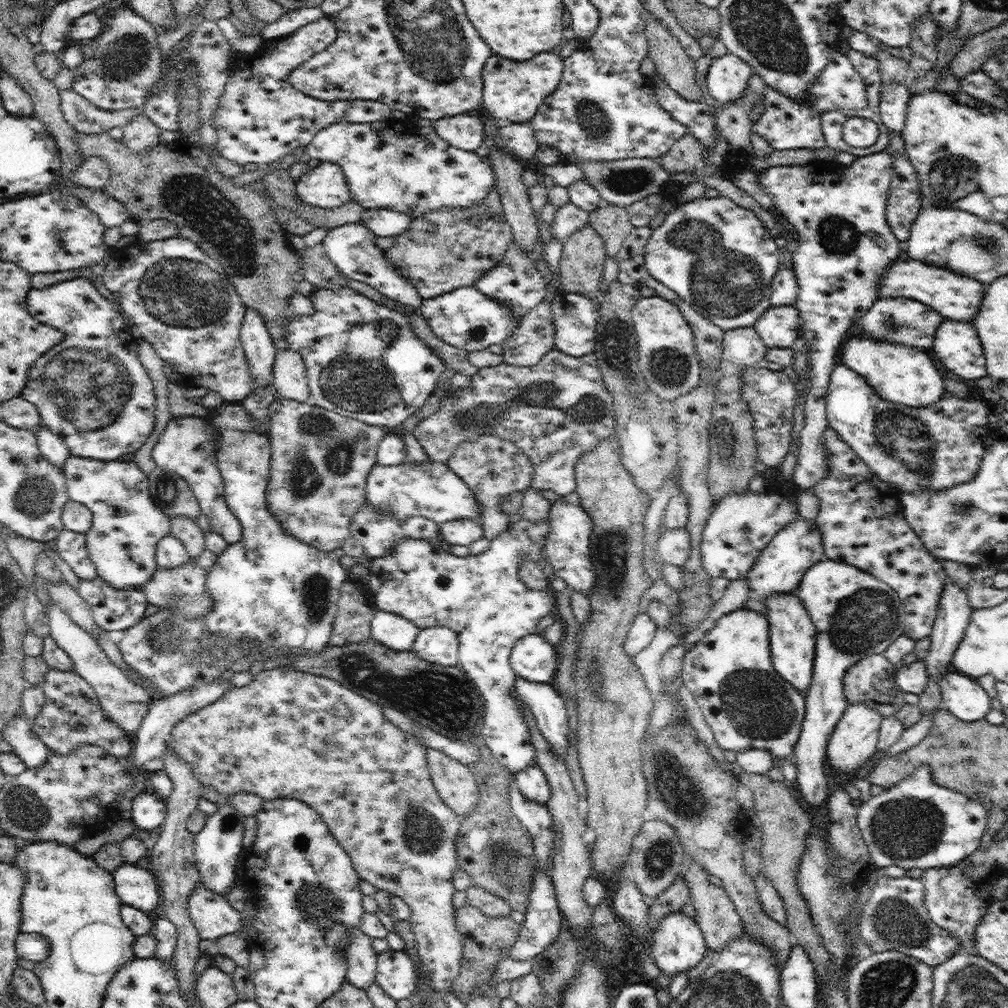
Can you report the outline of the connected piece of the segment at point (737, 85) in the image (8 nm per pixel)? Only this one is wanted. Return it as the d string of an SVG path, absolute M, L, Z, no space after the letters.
M735 54L713 58L706 75L709 94L721 103L734 103L746 93L752 74L751 66Z

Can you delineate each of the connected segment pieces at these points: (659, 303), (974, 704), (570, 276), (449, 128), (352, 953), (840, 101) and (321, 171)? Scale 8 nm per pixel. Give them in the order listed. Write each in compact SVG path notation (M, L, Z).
M652 296L640 298L631 311L637 336L639 369L648 387L663 399L676 400L692 391L701 380L701 364L688 321L673 302Z
M949 670L939 680L942 706L964 722L985 719L994 708L994 699L972 679L956 670Z
M588 225L572 233L564 243L560 260L561 284L565 291L594 297L603 280L607 260L605 243Z
M466 113L438 119L433 128L446 142L466 151L478 150L485 137L482 120Z
M360 928L352 930L352 944L346 952L348 982L367 992L376 978L379 955L372 946L372 938L366 936Z
M835 52L822 74L808 90L808 101L820 111L864 109L868 105L866 86L846 54Z
M320 162L295 184L300 200L308 206L334 208L352 200L343 170L334 163Z

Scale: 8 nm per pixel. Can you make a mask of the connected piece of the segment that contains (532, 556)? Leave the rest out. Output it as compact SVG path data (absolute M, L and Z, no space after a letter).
M518 516L518 521L493 538L484 552L477 555L470 553L466 558L454 556L447 545L434 546L428 540L404 538L396 544L392 554L372 559L367 571L370 576L367 588L370 597L380 610L403 616L421 629L440 625L447 626L457 634L458 665L477 686L485 704L484 726L482 726L485 747L492 752L499 764L514 775L520 770L525 770L528 765L536 764L535 753L529 742L528 726L524 723L522 704L519 698L512 696L517 676L509 658L514 643L536 632L540 618L550 615L552 608L557 606L554 591L551 588L532 590L520 580L519 566L523 560L534 560L541 564L544 562L543 546L549 528L548 518L540 523L534 523Z

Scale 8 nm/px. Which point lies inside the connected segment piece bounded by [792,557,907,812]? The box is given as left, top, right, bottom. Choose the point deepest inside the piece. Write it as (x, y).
(855, 614)

